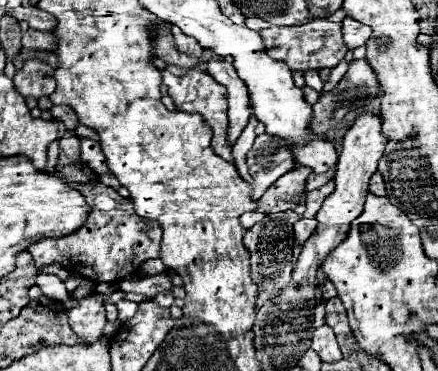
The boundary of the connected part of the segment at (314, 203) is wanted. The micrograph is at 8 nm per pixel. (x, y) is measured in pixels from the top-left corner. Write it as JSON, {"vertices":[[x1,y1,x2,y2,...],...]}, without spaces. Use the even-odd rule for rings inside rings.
{"vertices":[[328,182,322,188,318,188,314,192,308,192,306,194,306,210,320,210,324,198,328,198,332,194,332,188,334,188,334,184]]}

